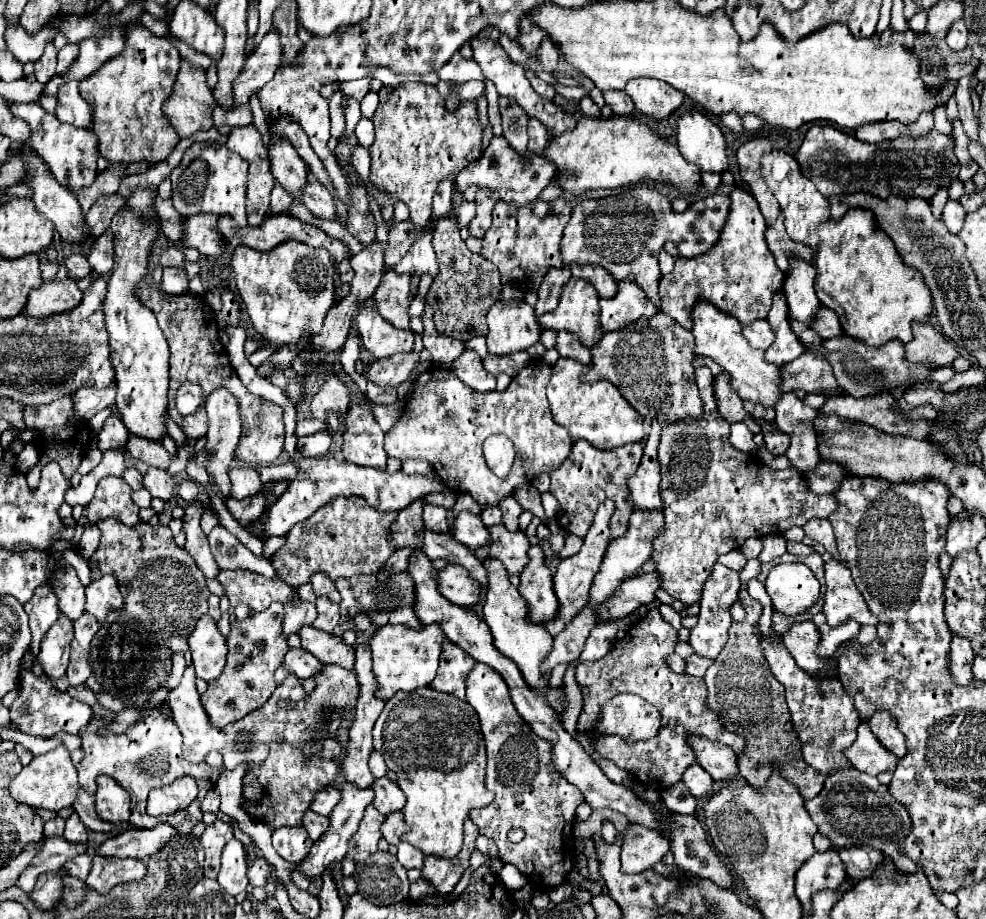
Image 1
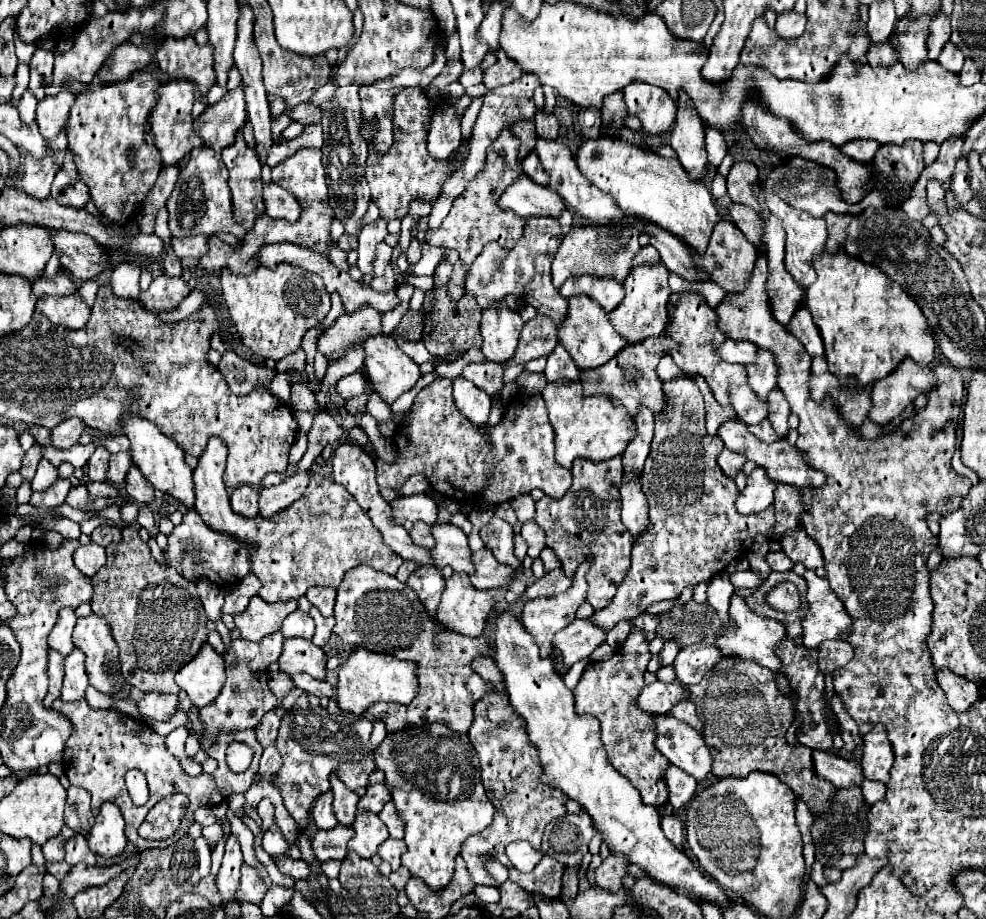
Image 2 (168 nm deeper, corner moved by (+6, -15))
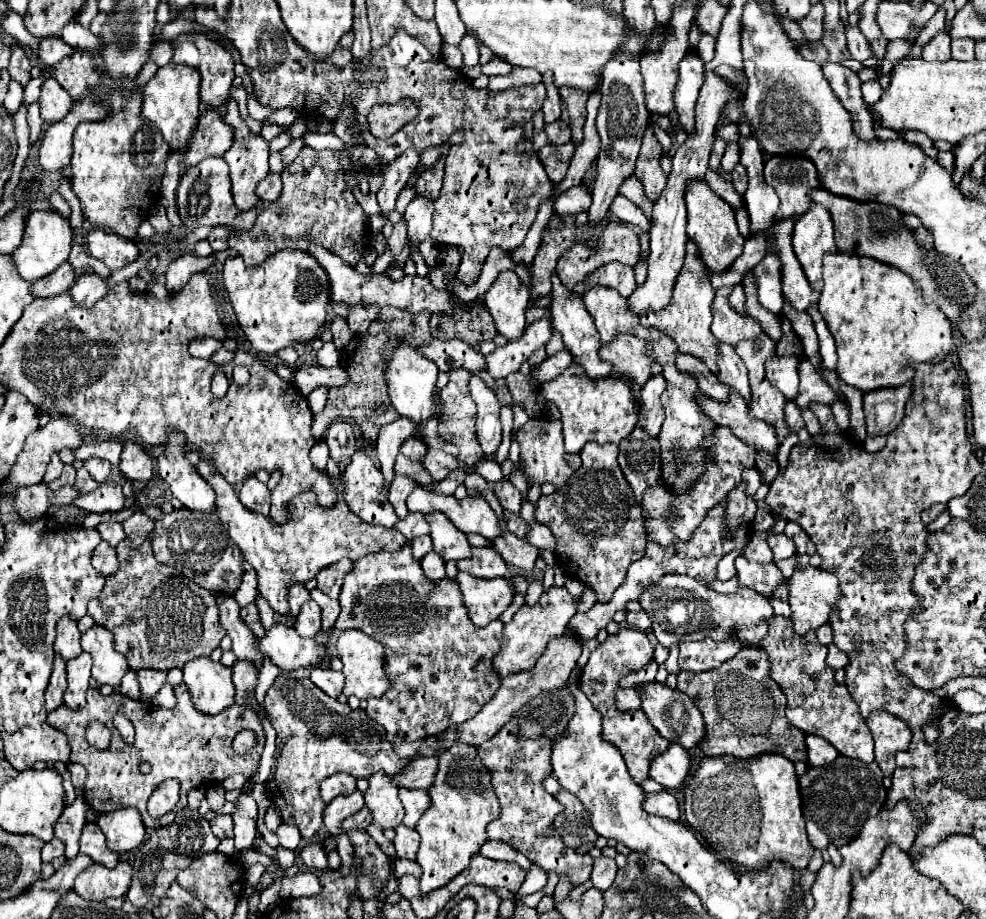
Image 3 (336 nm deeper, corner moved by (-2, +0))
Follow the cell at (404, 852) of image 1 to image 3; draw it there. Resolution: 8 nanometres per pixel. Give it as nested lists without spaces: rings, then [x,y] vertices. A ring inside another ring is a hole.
[[[399,858],[399,860],[395,860],[395,878],[401,878],[401,876],[405,876],[405,874],[413,874],[413,876],[421,876],[421,866],[415,862],[415,860],[403,860],[403,858]]]

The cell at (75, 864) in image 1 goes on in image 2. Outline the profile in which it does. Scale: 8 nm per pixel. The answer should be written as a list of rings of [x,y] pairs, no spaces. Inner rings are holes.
[[[61,861],[61,863],[45,863],[45,871],[47,873],[51,873],[51,875],[55,875],[57,879],[63,879],[67,873],[69,873],[69,863],[65,863],[65,861]]]

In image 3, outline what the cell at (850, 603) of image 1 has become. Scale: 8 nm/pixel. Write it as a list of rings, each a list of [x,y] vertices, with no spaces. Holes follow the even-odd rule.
[[[799,556],[797,566],[799,568],[795,570],[795,574],[789,578],[789,604],[793,610],[791,622],[795,632],[807,634],[809,630],[817,630],[829,622],[829,614],[837,604],[837,598],[841,598],[841,588],[839,588],[837,576],[833,572],[813,568],[809,564],[809,556]]]

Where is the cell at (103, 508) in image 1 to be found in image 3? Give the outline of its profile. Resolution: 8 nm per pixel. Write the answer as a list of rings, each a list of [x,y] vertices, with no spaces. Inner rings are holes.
[[[115,520],[101,522],[101,524],[97,526],[97,530],[99,530],[101,538],[107,540],[111,546],[117,546],[121,540],[125,540],[125,530],[123,530],[123,526],[121,526],[119,522],[115,522]]]

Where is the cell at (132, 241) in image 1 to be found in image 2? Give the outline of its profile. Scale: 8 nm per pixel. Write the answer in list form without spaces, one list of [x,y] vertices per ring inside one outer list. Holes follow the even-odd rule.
[[[125,415],[123,419],[123,433],[131,441],[133,451],[133,463],[141,469],[141,473],[151,481],[151,485],[169,497],[173,497],[177,503],[193,509],[195,505],[195,485],[193,485],[193,469],[185,463],[185,451],[169,437],[165,437],[151,421],[141,419],[137,415]]]

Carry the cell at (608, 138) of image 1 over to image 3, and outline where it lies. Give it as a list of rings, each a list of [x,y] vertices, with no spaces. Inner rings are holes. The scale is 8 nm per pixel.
[[[689,180],[685,190],[685,204],[687,204],[687,236],[697,244],[703,262],[713,272],[723,272],[743,252],[745,242],[735,222],[735,210],[721,196],[717,196],[705,180]]]

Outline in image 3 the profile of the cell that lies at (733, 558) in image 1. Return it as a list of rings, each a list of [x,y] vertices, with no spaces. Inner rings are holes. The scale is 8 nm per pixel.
[[[743,648],[739,650],[733,658],[729,658],[725,664],[721,664],[719,668],[701,672],[701,674],[693,674],[693,672],[681,672],[677,676],[677,688],[681,692],[685,692],[701,710],[703,720],[705,720],[705,728],[707,728],[707,736],[705,742],[701,742],[701,750],[705,752],[705,756],[737,756],[737,758],[753,758],[759,754],[783,754],[785,758],[793,760],[793,762],[805,762],[809,764],[807,758],[807,746],[805,746],[805,732],[793,728],[789,724],[789,720],[785,718],[785,706],[787,706],[787,698],[783,694],[783,690],[777,686],[777,682],[773,682],[771,672],[769,672],[769,656],[767,652],[759,650],[759,648]]]

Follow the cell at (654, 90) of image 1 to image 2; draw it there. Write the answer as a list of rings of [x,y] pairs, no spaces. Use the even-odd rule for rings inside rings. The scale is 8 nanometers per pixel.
[[[637,81],[629,83],[623,93],[629,115],[635,115],[647,133],[659,135],[673,127],[677,103],[665,89]]]

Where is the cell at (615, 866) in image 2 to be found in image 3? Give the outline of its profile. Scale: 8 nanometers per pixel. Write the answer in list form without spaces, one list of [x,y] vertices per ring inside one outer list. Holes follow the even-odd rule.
[[[599,856],[593,862],[593,872],[591,872],[591,882],[597,890],[607,890],[613,880],[615,880],[615,872],[617,872],[617,864],[615,858],[607,858],[607,856]]]

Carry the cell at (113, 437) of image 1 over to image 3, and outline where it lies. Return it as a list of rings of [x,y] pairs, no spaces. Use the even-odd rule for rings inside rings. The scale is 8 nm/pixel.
[[[97,456],[87,458],[83,466],[89,470],[89,474],[91,474],[91,476],[93,476],[97,482],[103,482],[103,480],[109,476],[109,470],[111,470],[111,464],[109,464],[107,460],[97,458]]]

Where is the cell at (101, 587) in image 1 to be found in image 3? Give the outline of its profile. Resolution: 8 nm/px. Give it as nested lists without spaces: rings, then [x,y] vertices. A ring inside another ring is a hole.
[[[95,624],[83,634],[81,646],[93,656],[93,678],[99,684],[119,686],[121,678],[129,672],[129,664],[127,658],[115,650],[113,634],[107,628]]]

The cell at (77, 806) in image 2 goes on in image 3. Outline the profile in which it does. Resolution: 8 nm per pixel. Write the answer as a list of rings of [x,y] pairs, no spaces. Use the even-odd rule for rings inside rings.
[[[71,764],[69,766],[69,772],[71,772],[71,782],[73,782],[75,790],[83,790],[85,788],[85,780],[87,780],[85,768],[79,766],[79,764]]]

